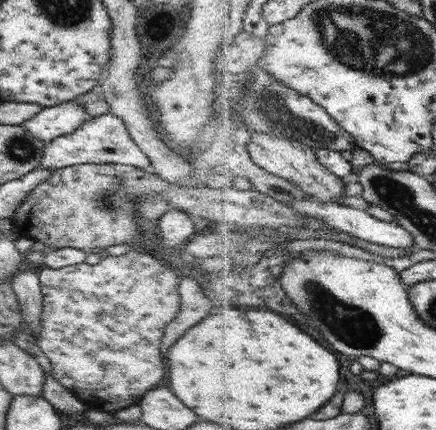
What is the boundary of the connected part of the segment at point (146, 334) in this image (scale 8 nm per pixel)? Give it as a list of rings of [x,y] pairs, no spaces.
[[[140,247],[124,255],[101,258],[96,265],[81,262],[62,268],[40,266],[38,271],[43,311],[39,331],[34,337],[51,362],[51,375],[86,402],[88,408],[112,412],[138,404],[142,394],[158,386],[164,378],[160,340],[166,324],[174,320],[180,310],[180,277],[162,260],[145,253]]]

